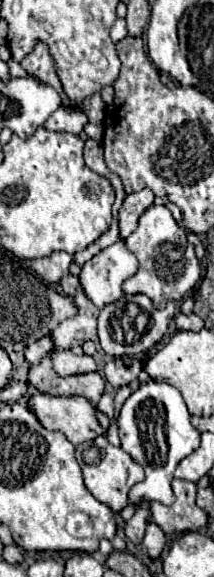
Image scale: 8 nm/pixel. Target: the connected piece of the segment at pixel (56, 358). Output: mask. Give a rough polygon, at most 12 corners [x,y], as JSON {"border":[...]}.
{"border":[[71,351],[53,355],[53,369],[61,375],[97,371],[89,355]]}

